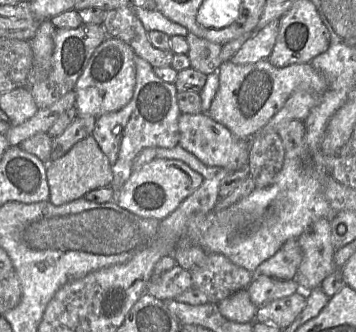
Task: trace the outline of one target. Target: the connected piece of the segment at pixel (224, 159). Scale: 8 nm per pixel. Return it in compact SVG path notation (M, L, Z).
M180 114L179 146L193 154L207 166L218 166L229 171L247 168L249 140L234 136L225 126L211 119L207 114Z

